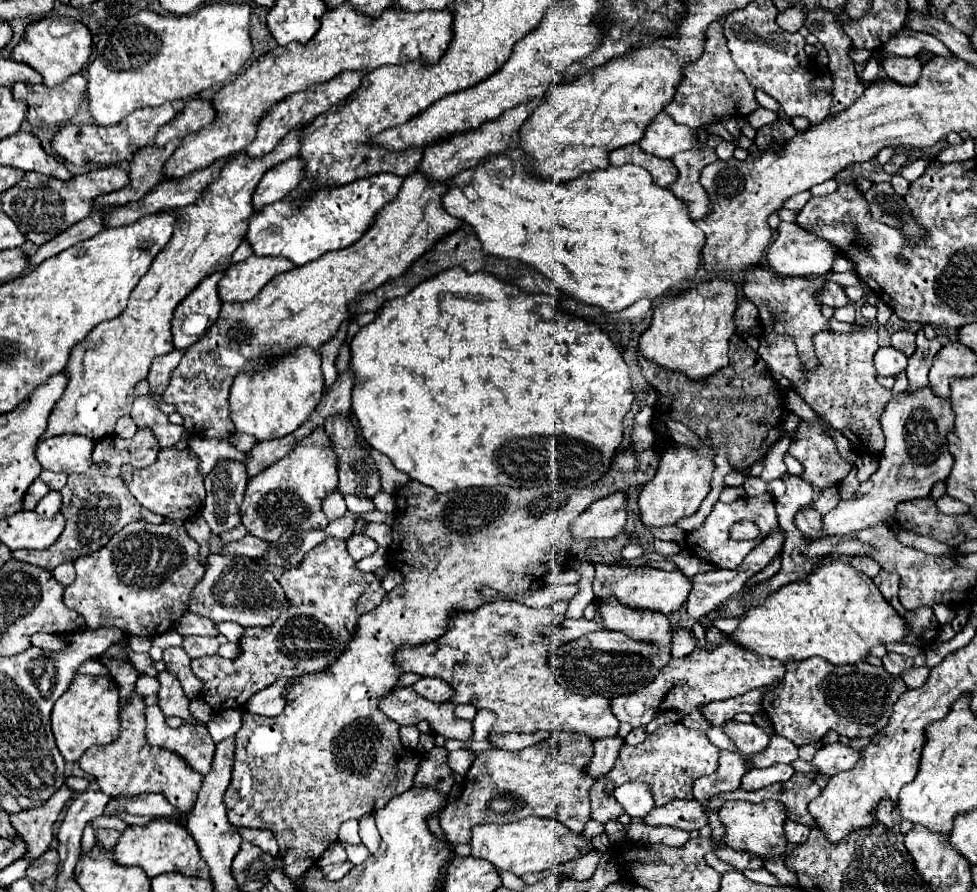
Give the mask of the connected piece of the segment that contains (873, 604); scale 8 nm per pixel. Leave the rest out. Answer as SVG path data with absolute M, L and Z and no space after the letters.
M827 562L817 568L817 572L811 572L807 580L799 580L793 584L787 584L785 588L779 588L765 604L753 606L745 618L741 620L739 628L733 634L727 634L729 638L741 642L747 650L753 650L763 656L777 658L781 662L789 660L805 660L811 656L821 656L829 664L855 664L867 660L869 652L877 644L889 644L889 642L905 642L905 636L909 636L909 624L903 616L895 612L893 606L877 592L877 586L873 580L861 572L857 572L851 564L845 562Z

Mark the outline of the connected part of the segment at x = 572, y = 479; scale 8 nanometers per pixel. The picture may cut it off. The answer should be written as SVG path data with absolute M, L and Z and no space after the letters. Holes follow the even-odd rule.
M451 268L451 270L443 270L437 276L421 282L419 286L415 286L409 294L393 298L389 304L383 304L383 308L377 312L377 318L373 322L369 322L367 326L363 326L355 338L351 340L351 370L355 372L355 386L353 386L353 398L351 398L351 408L353 414L359 420L361 426L361 434L363 438L369 442L369 446L381 454L385 454L399 470L403 470L405 474L411 476L411 480L417 480L425 486L431 486L435 492L451 492L451 490L463 490L463 488L489 488L489 486L511 486L511 488L537 488L537 486L551 486L551 484L567 484L573 488L585 488L585 486L593 486L597 484L609 470L611 470L611 460L613 454L617 452L617 448L621 446L623 440L623 418L629 412L631 404L633 404L633 388L631 388L631 380L629 380L629 372L627 372L627 364L621 356L621 352L615 348L615 344L609 340L609 336L605 332L599 330L599 326L569 314L567 310L563 310L561 306L556 306L555 298L549 294L523 294L518 286L501 282L499 278L495 278L489 272L465 272L463 268ZM547 304L553 305L553 312L547 312Z

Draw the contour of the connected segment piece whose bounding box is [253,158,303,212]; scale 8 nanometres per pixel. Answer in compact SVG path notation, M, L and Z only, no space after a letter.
M289 158L269 168L253 192L253 210L261 212L267 204L283 200L301 180L301 158Z

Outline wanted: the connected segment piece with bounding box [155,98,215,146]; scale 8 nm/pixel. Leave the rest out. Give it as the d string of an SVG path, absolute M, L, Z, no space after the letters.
M193 98L187 100L183 112L177 116L177 120L165 124L161 132L155 138L157 146L165 146L169 140L185 138L187 132L195 132L203 128L205 124L211 124L215 120L215 108L213 102L207 98Z

